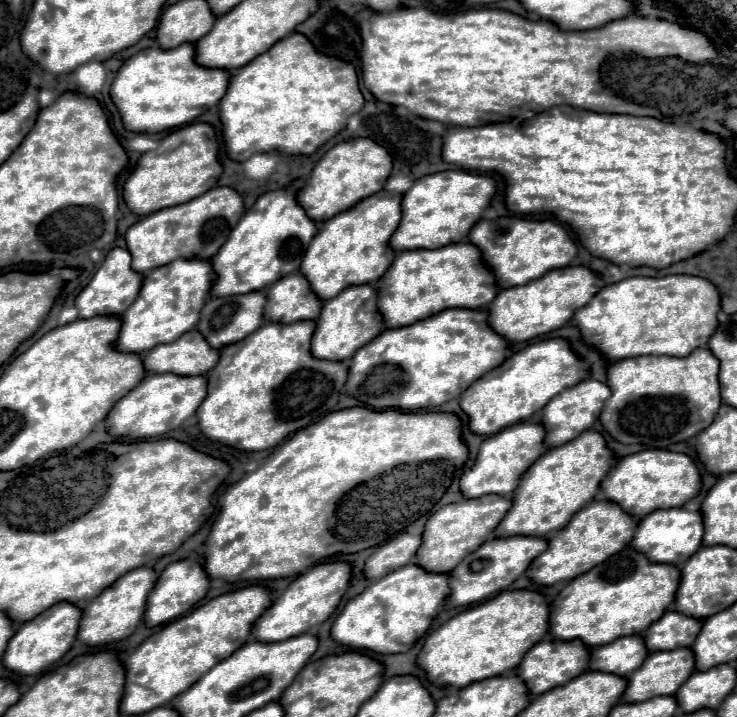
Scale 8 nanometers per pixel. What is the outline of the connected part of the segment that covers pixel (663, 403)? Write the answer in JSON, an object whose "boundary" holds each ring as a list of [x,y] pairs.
{"boundary":[[[706,347],[692,351],[692,355],[684,359],[666,357],[666,355],[644,355],[616,361],[608,367],[608,389],[610,397],[604,403],[604,411],[600,411],[600,423],[608,431],[608,435],[624,445],[642,445],[644,449],[666,449],[668,445],[688,441],[696,433],[700,433],[708,423],[712,423],[718,407],[720,407],[720,385],[718,385],[720,363]]]}

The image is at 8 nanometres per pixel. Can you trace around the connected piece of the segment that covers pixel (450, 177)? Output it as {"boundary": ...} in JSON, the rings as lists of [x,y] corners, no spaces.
{"boundary":[[[442,171],[426,175],[414,181],[414,185],[402,195],[402,219],[392,233],[388,245],[394,251],[412,249],[440,249],[452,243],[464,243],[468,231],[480,219],[482,211],[490,205],[496,191],[494,179],[488,175],[468,173],[468,171]]]}

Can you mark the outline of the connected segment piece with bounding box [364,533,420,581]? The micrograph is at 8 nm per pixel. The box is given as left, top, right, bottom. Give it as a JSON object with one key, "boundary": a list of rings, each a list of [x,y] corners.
{"boundary":[[[396,535],[386,545],[378,547],[364,563],[364,577],[366,581],[376,581],[388,571],[396,571],[398,567],[404,567],[414,561],[416,549],[420,545],[420,535]]]}

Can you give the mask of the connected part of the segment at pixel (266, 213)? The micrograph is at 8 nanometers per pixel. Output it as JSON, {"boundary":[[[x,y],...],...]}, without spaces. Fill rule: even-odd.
{"boundary":[[[280,189],[262,195],[230,231],[224,247],[220,247],[220,251],[212,257],[210,265],[216,273],[216,279],[210,285],[210,295],[228,297],[262,291],[278,279],[296,273],[300,259],[304,257],[304,249],[308,247],[316,231],[316,223],[312,223],[312,219],[304,215],[304,209],[296,203],[294,193]]]}

